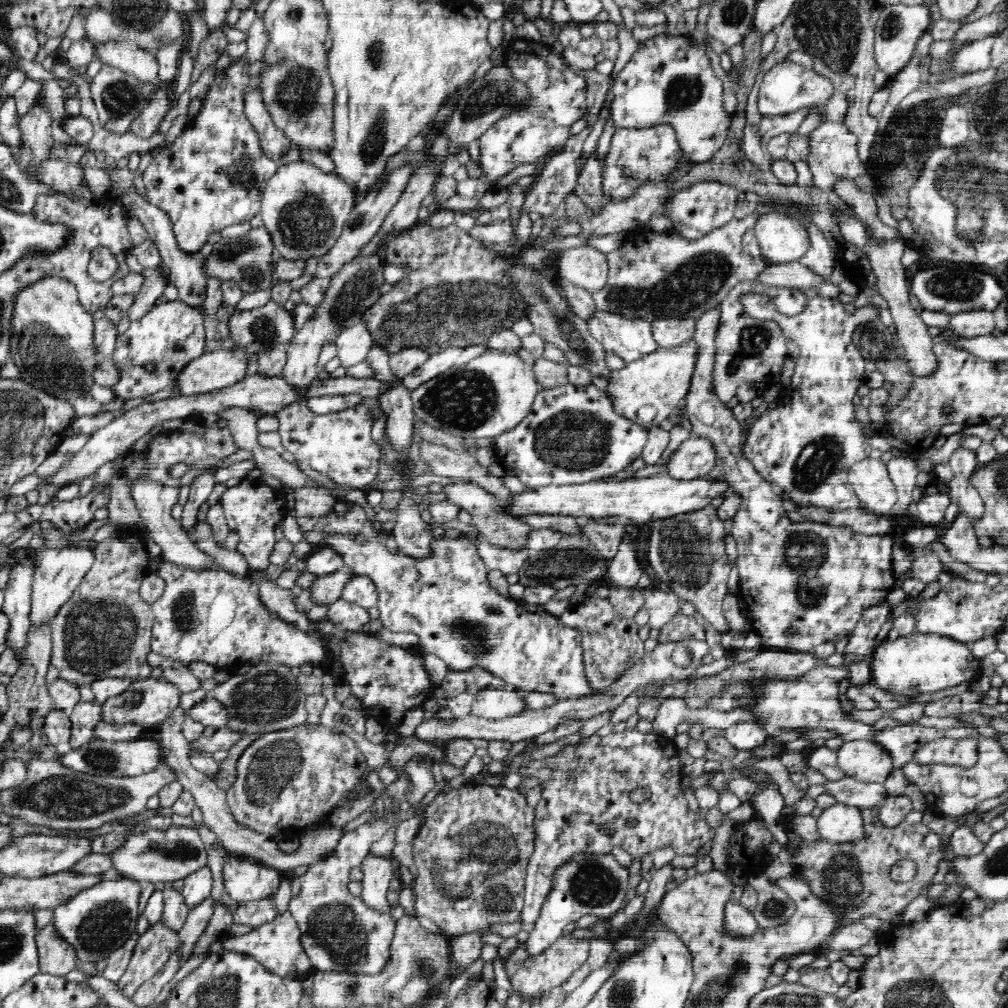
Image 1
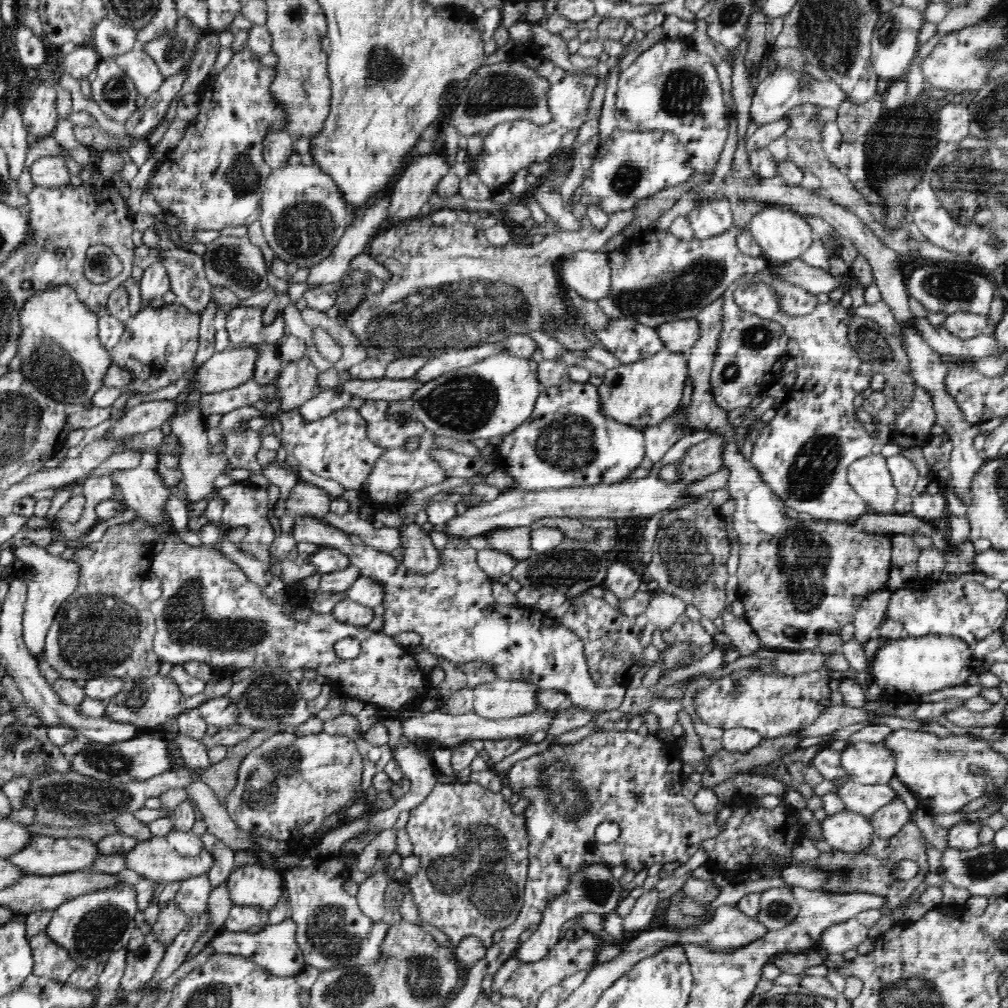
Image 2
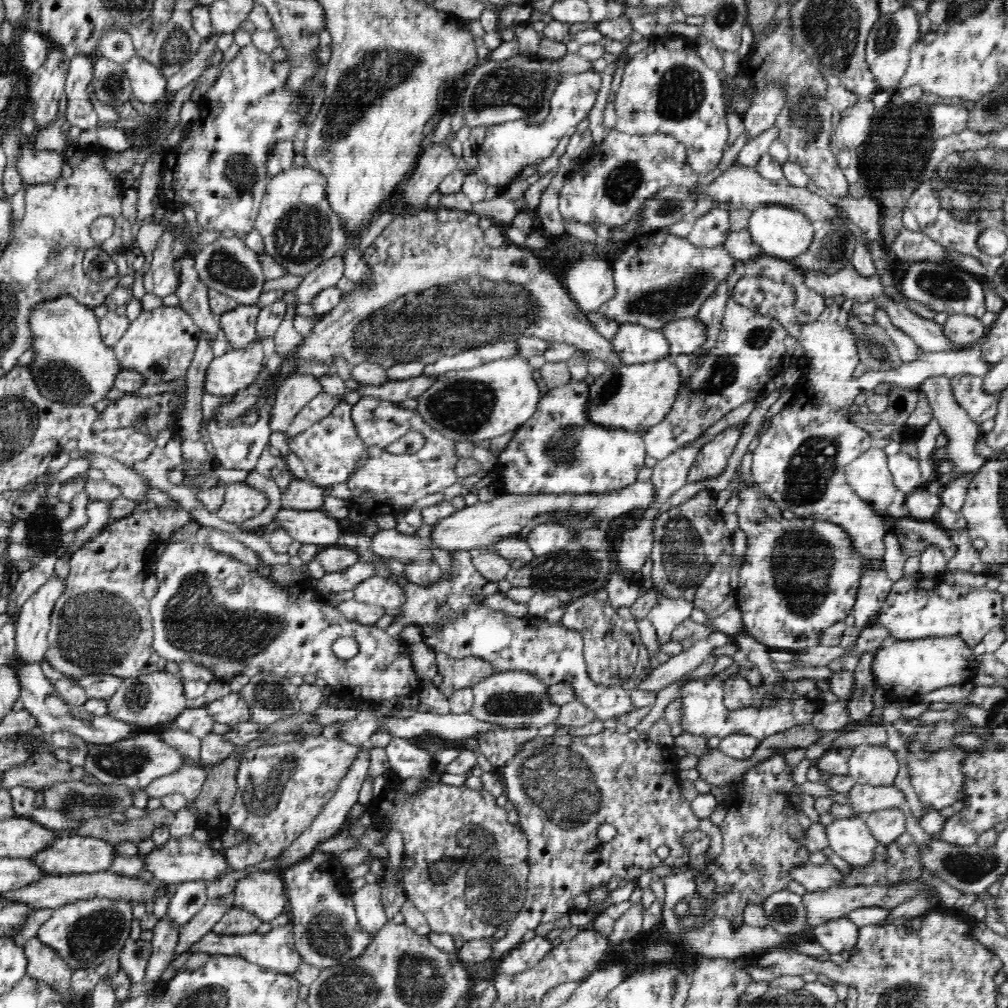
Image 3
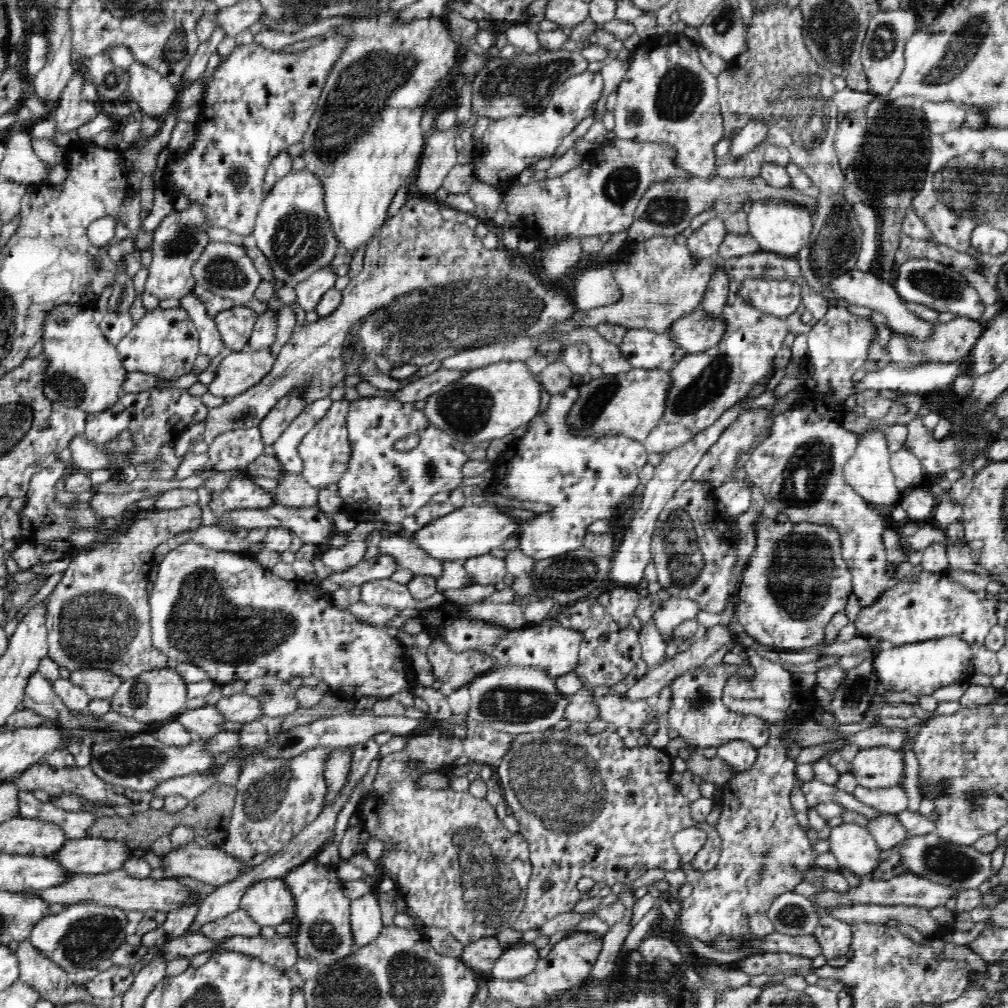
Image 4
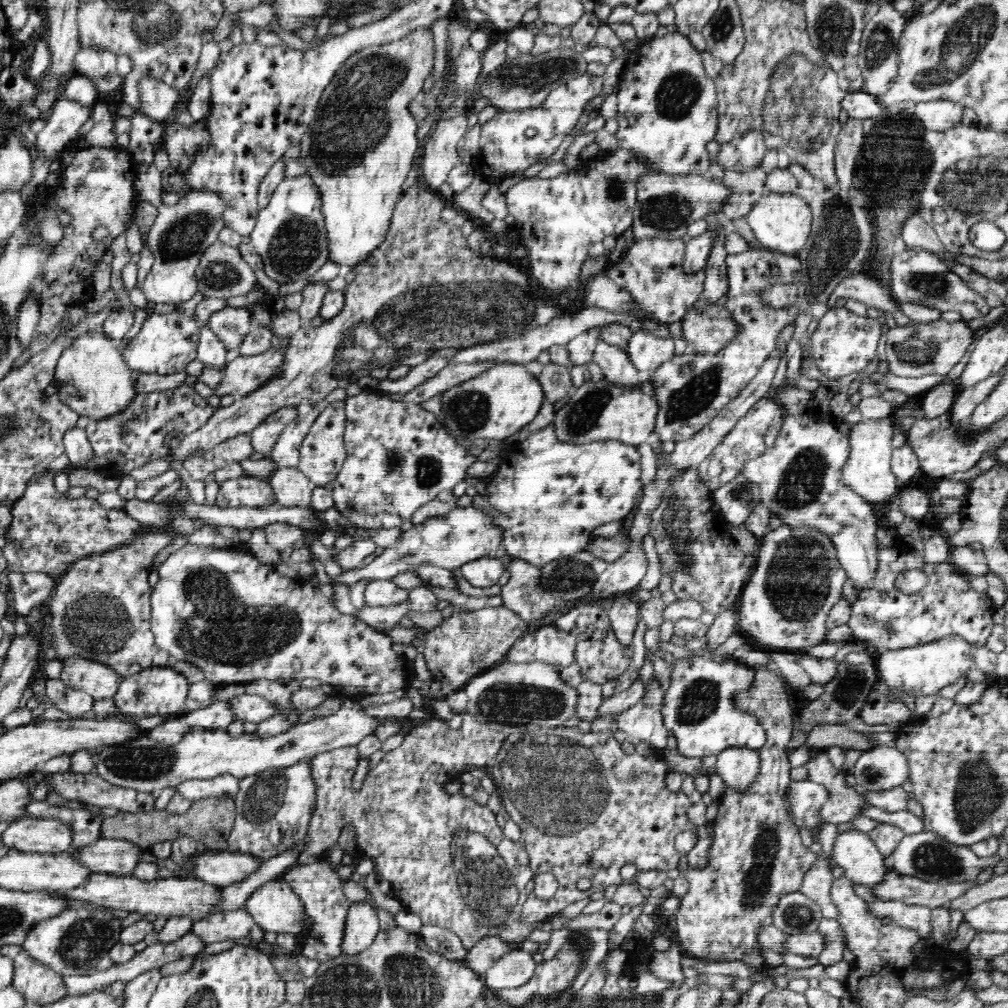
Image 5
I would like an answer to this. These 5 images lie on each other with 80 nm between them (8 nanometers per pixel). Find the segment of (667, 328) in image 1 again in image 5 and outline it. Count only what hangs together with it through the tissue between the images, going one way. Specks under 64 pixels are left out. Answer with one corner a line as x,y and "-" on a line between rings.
701,295
692,310
681,319
689,351
700,355
715,353
737,336
738,325
720,304
709,304

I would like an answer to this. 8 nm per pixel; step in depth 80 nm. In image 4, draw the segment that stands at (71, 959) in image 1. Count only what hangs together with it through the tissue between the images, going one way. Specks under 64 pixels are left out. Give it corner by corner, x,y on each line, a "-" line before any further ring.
29,939
18,943
19,979
30,984
56,1006
76,1000
76,990
66,990
72,977
53,960
46,958

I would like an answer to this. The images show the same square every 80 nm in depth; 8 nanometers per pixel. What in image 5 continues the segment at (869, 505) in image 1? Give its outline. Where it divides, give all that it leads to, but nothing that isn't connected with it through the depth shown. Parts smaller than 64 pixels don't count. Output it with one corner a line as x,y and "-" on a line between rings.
890,417
878,420
863,419
846,434
851,449
849,450
849,458
842,470
843,483
872,504
886,503
901,489
891,469
891,458
894,450
892,436
895,426
896,423
892,422

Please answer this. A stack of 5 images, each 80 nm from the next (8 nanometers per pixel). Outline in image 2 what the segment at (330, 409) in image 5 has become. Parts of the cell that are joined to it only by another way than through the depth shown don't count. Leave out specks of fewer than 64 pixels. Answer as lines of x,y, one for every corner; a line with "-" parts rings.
345,407
336,410
328,417
312,422
304,422
300,409
284,413
280,410
276,416
281,422
281,444
292,454
302,467
310,472
334,480
345,489
360,490
383,448
370,442
366,434
366,421
362,414
354,408

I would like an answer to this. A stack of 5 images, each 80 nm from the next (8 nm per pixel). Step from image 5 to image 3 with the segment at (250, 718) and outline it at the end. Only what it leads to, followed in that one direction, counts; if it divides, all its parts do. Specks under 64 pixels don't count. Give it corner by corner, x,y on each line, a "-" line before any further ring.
229,693
226,696
204,705
206,711
214,717
214,722
235,725
250,721
250,707
238,693

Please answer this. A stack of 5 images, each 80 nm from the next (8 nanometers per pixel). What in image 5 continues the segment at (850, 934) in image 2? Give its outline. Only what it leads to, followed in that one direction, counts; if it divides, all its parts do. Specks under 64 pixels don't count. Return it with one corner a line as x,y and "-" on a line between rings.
822,917
818,931
824,937
824,950
817,958
819,963
827,967
840,962
842,960
842,952
844,952
846,947
845,930
841,927
841,924
836,922
836,919

